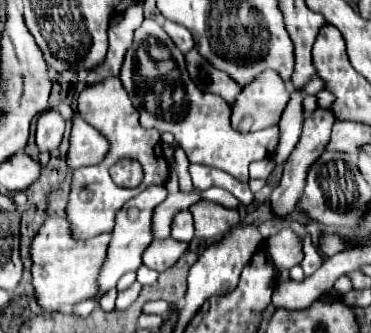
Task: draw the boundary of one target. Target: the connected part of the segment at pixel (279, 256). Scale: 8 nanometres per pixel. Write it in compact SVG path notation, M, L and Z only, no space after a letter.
M291 228L267 238L267 250L277 270L291 270L303 260L303 242Z

